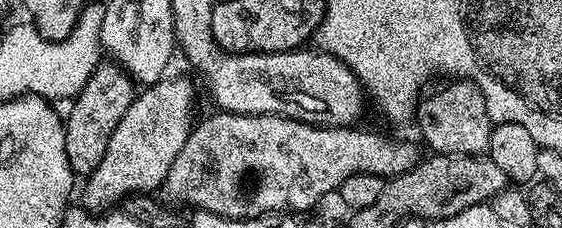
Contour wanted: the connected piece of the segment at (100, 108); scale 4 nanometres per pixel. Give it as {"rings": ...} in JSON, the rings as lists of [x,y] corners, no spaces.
{"rings":[[[100,64],[89,76],[85,88],[76,94],[70,103],[71,111],[66,112],[63,123],[65,136],[65,154],[68,156],[69,168],[75,176],[92,174],[109,148],[109,136],[117,132],[121,116],[129,112],[137,93],[136,83],[130,74],[117,64]]]}

